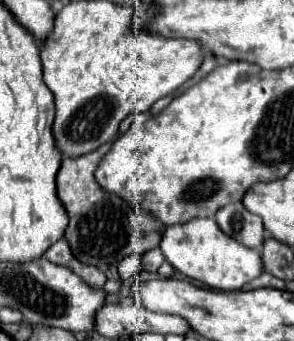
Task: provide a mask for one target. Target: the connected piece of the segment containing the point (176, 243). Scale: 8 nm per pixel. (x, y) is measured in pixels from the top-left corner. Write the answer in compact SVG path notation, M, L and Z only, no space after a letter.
M193 219L179 227L167 227L161 239L161 251L165 259L189 279L195 279L211 289L239 291L245 283L259 277L263 269L261 249L247 249L233 237L225 235L215 219Z

